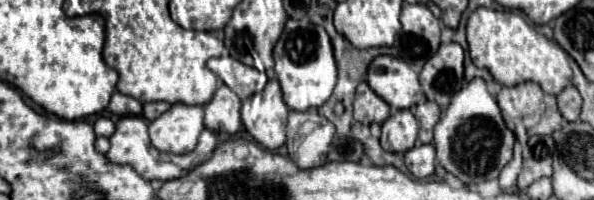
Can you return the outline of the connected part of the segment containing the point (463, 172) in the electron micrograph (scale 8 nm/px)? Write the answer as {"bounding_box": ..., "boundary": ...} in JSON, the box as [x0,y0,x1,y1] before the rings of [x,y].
{"bounding_box":[435,79,515,183],"boundary":[[[473,79],[467,83],[455,99],[451,99],[449,107],[441,115],[439,123],[435,125],[435,149],[437,149],[437,161],[455,177],[459,177],[465,183],[479,183],[497,179],[501,169],[511,161],[513,157],[513,145],[515,135],[511,129],[507,129],[501,109],[495,101],[495,97],[487,91],[487,85],[483,79]]]}

